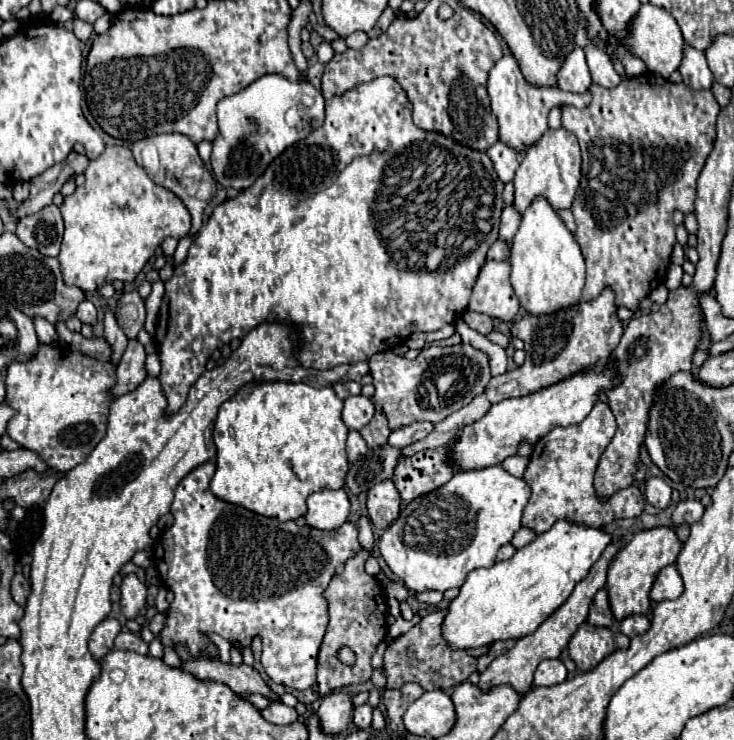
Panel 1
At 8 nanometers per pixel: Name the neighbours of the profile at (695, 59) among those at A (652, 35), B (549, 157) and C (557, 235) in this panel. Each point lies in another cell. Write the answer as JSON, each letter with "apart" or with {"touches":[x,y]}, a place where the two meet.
{"A":{"touches":[681,57]},"B":"apart","C":"apart"}

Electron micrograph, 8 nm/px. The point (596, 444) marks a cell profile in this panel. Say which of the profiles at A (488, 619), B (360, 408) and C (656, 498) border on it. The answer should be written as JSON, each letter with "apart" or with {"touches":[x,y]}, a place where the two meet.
{"A":{"touches":[572,522]},"B":"apart","C":{"touches":[643,496]}}

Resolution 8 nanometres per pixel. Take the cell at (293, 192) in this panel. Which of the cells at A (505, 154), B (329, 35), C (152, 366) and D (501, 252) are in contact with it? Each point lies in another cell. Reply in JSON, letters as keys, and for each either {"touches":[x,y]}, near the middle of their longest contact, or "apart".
{"A":{"touches":[494,168]},"B":"apart","C":{"touches":[160,363]},"D":{"touches":[489,248]}}

